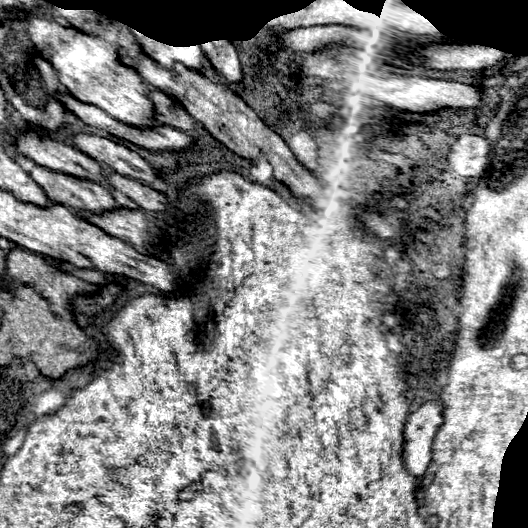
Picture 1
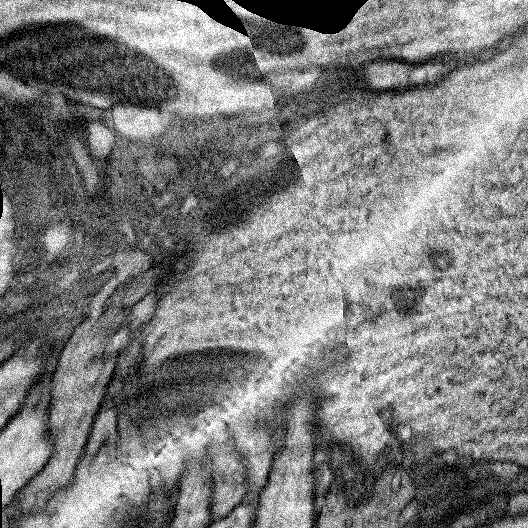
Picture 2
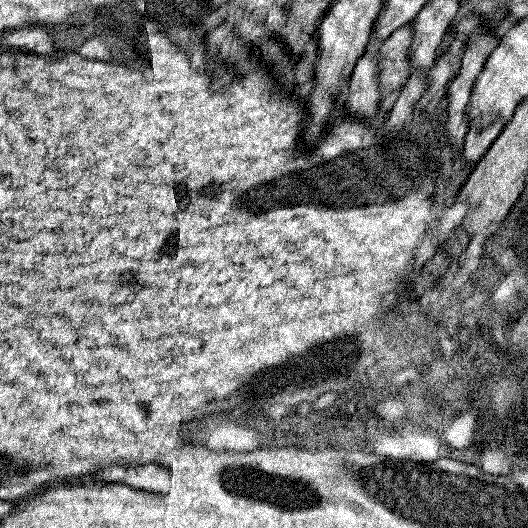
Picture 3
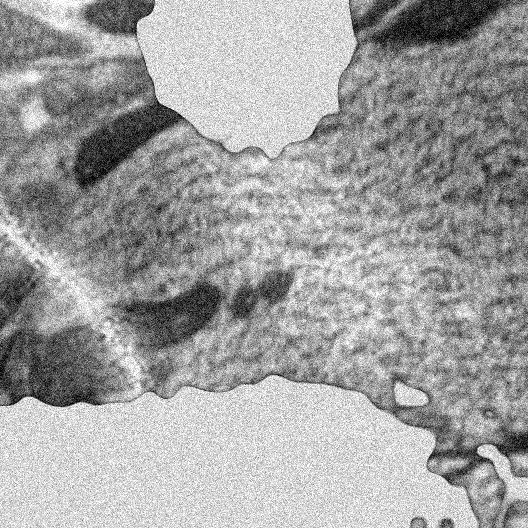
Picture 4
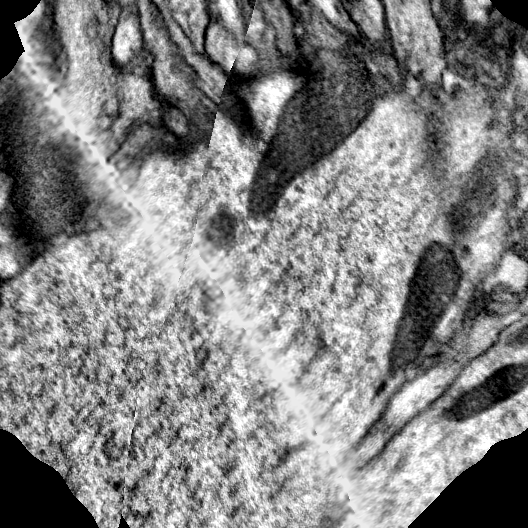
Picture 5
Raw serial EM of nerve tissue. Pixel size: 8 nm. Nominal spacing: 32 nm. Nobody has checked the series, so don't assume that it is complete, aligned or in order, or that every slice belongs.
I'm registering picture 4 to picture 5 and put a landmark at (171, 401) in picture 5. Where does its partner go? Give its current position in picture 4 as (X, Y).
(382, 240)

